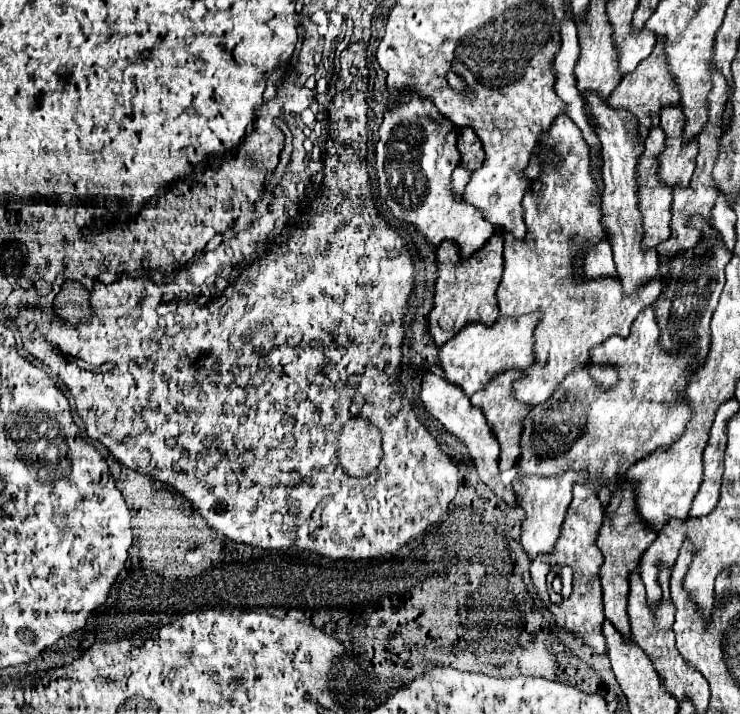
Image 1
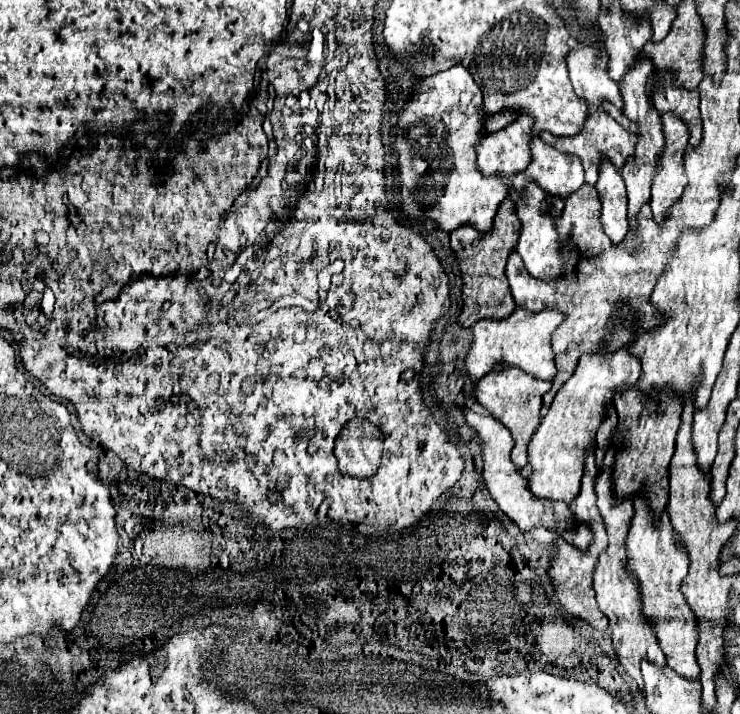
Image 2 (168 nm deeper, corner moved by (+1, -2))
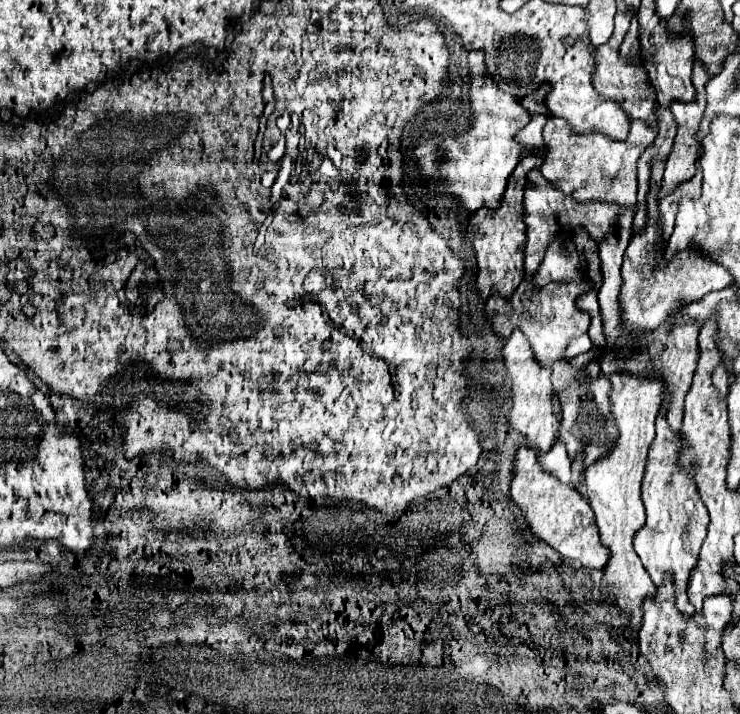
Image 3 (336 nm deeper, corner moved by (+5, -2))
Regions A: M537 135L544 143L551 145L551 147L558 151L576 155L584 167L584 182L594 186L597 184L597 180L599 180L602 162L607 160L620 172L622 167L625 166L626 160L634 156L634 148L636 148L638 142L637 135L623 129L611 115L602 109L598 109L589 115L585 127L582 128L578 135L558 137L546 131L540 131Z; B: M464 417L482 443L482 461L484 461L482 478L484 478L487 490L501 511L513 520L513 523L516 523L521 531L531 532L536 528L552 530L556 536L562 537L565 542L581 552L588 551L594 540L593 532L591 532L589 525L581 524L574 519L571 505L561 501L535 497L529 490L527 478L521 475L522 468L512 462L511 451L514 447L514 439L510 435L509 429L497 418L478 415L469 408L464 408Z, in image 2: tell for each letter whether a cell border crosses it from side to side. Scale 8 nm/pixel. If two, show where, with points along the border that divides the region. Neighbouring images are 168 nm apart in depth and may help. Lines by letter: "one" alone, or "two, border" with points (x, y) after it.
A: one
B: one

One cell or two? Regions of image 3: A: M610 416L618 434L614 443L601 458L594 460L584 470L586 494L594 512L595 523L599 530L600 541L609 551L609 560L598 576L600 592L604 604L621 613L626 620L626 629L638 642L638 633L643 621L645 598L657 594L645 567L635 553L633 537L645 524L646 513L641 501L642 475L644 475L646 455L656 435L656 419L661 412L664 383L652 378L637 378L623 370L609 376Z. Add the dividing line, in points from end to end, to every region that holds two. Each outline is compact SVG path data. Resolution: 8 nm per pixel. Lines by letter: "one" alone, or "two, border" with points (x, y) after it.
A: one

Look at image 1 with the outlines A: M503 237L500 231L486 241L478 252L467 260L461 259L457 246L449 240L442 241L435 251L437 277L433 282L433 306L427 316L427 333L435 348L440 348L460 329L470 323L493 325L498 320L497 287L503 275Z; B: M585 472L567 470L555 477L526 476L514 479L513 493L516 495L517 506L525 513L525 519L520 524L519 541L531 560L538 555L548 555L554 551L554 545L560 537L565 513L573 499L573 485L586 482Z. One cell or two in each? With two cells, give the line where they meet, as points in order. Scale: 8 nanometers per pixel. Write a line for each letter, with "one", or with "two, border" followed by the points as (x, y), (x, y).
A: one
B: one

